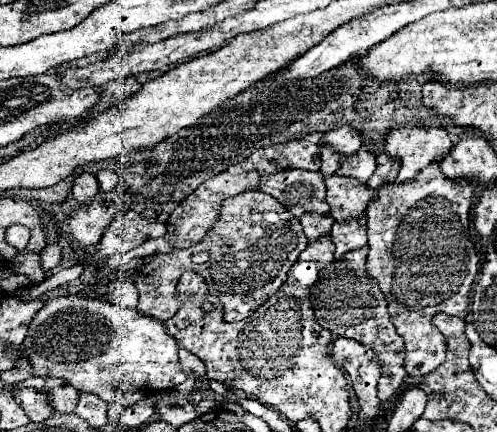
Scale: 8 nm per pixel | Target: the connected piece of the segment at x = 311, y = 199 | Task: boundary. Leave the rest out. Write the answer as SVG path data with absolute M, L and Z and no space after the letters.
M303 169L281 171L261 179L261 191L277 199L293 217L303 213L329 215L329 203L325 201L327 189L321 173L311 173Z

